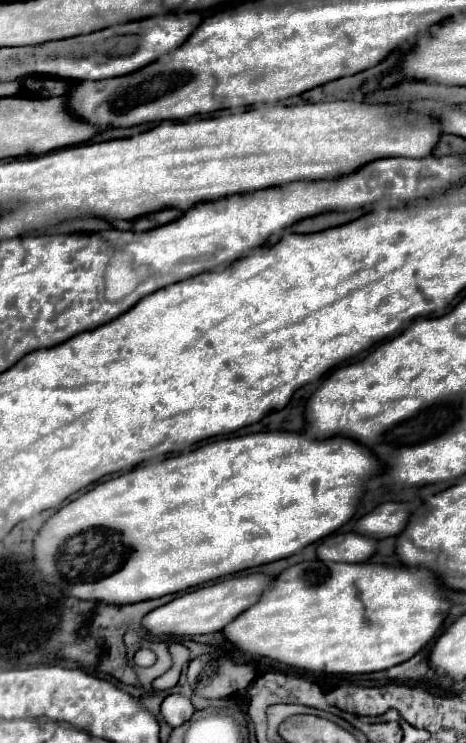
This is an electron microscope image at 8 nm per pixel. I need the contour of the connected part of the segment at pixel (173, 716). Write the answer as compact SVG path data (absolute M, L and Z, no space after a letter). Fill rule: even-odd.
M173 693L173 695L165 697L165 701L161 705L161 713L171 727L179 727L181 723L185 723L193 717L195 707L193 707L191 699L187 699L185 695Z

